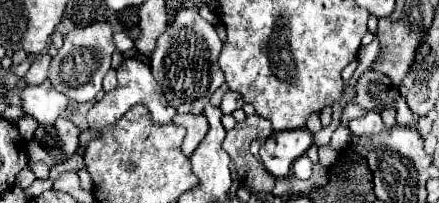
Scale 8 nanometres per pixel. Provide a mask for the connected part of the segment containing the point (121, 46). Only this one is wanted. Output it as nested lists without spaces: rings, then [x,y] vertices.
[[[115,33],[113,41],[115,41],[115,47],[117,47],[119,53],[125,53],[125,51],[129,51],[129,49],[135,47],[135,41],[127,33]]]

